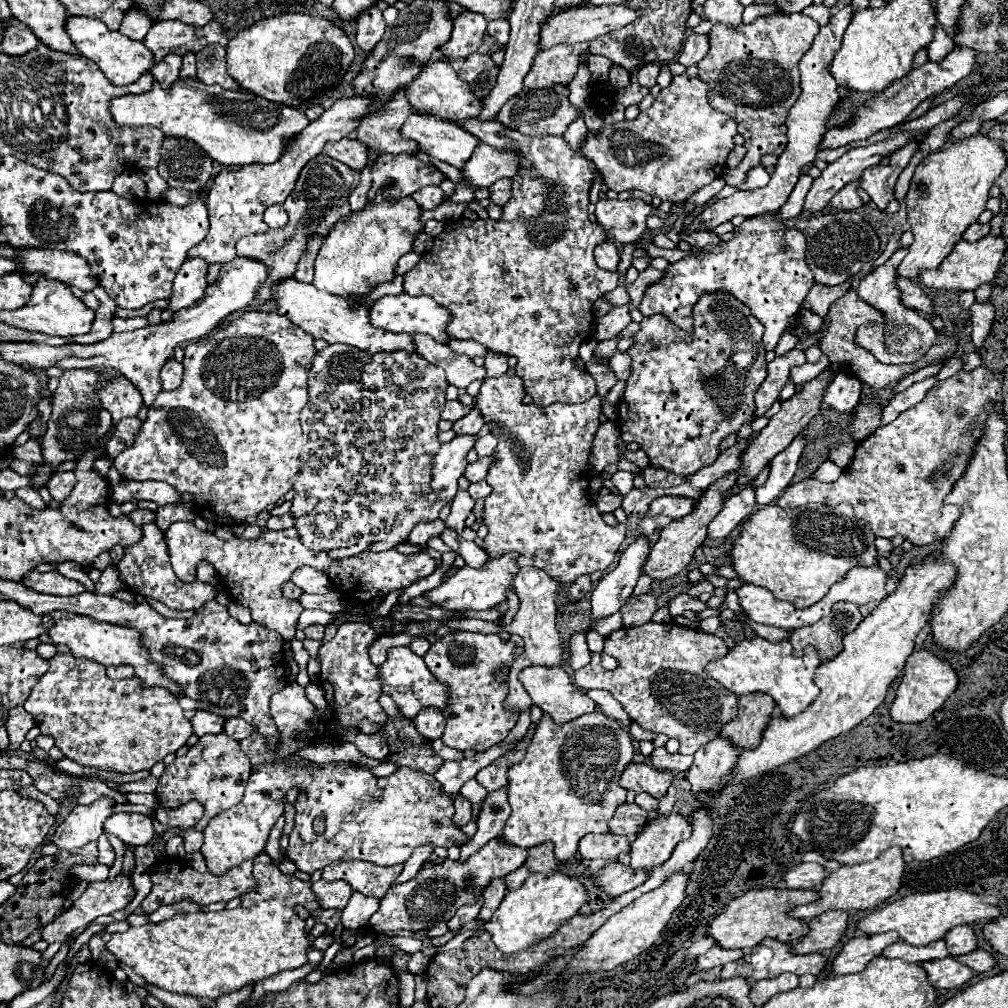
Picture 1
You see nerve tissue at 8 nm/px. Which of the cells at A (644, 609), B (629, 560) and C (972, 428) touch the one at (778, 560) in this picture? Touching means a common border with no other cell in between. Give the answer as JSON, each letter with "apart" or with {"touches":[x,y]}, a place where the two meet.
{"A":"apart","B":"apart","C":{"touches":[832,505]}}

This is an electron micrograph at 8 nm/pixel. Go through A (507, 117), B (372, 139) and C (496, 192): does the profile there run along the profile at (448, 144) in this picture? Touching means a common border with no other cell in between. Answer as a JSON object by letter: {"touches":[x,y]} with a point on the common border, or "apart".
{"A":"apart","B":{"touches":[408,137]},"C":"apart"}

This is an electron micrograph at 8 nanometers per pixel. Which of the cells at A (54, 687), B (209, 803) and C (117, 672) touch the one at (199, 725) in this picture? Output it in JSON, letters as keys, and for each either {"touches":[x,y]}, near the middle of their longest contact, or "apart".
{"A":{"touches":[191,726]},"B":{"touches":[211,733]},"C":"apart"}

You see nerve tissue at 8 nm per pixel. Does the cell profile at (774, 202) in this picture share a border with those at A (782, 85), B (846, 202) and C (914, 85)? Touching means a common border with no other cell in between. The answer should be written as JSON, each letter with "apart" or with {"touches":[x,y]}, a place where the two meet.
{"A":{"touches":[800,91]},"B":"apart","C":{"touches":[822,139]}}

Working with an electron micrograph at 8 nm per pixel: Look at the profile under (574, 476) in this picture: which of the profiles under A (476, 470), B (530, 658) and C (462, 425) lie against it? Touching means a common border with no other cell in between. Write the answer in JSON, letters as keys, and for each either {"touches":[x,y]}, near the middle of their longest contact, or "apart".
{"A":{"touches":[490,467]},"B":{"touches":[545,573]},"C":{"touches":[480,414]}}

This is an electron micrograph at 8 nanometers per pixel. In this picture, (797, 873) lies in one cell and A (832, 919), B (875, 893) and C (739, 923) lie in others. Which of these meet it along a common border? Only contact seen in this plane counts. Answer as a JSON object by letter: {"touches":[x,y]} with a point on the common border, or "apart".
{"A":"apart","B":{"touches":[822,881]},"C":{"touches":[806,889]}}

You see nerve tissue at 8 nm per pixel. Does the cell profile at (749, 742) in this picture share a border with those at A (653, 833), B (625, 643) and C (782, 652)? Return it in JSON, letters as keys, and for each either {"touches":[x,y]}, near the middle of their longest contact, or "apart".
{"A":"apart","B":{"touches":[733,718]},"C":{"touches":[761,693]}}

